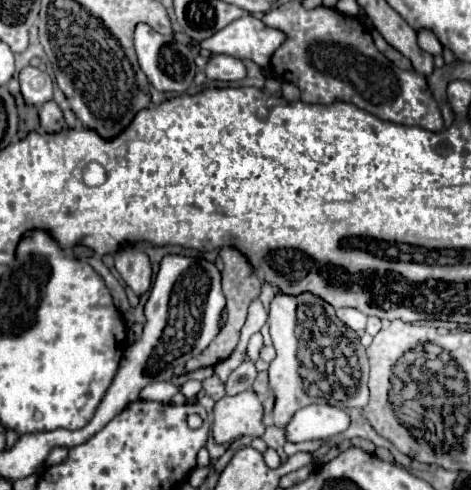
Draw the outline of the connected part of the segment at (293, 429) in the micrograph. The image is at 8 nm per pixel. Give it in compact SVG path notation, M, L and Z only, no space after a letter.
M306 405L294 413L290 423L284 427L284 437L290 443L328 439L350 425L346 411L332 405Z

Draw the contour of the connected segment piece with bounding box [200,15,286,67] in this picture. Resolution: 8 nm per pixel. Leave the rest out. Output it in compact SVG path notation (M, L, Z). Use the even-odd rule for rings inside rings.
M244 15L228 27L214 33L200 43L212 55L230 55L236 59L252 59L260 67L266 67L272 53L282 45L286 35L282 31L266 27L260 19Z

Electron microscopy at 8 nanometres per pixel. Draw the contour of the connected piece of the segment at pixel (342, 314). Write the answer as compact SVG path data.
M336 309L336 315L346 327L350 327L356 333L362 333L366 329L366 315L356 309Z

